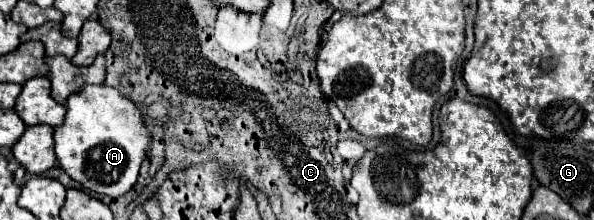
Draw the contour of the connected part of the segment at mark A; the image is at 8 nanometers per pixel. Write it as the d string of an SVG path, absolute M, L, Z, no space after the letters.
M87 85L81 87L81 91L73 93L71 99L65 103L67 113L63 125L55 127L55 155L61 169L75 181L79 181L83 187L103 193L109 197L121 197L125 195L137 181L141 161L147 157L149 151L149 131L145 129L145 121L141 117L141 111L135 107L131 99L127 99L117 89L105 87L105 85Z

